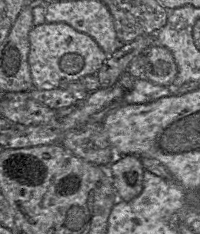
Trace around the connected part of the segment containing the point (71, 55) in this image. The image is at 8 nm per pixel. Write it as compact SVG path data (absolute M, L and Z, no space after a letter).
M62 22L33 26L29 32L28 64L34 88L64 87L81 77L96 74L108 56L87 34Z

